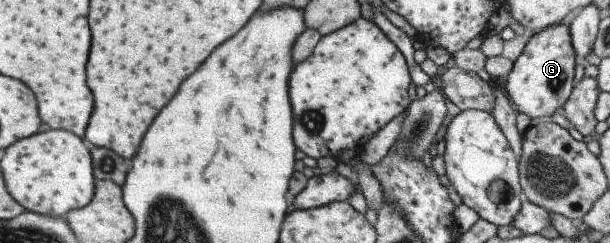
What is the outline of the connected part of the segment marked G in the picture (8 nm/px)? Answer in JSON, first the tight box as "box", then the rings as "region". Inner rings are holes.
{"box":[504,24,577,122],"region":[[[561,24],[542,29],[528,39],[522,53],[512,62],[504,89],[518,113],[526,115],[532,122],[561,112],[575,85],[573,68],[577,60],[568,29]]]}

